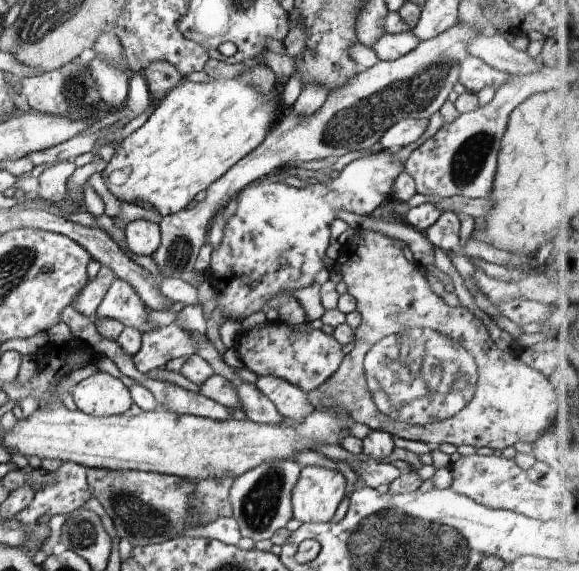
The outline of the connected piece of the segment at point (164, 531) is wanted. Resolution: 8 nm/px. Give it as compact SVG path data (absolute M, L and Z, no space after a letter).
M87 468L87 483L90 485L90 496L100 501L106 513L118 526L119 531L124 533L133 545L160 544L178 537L180 533L184 533L190 527L201 525L193 512L196 481L170 474L143 472L142 470L118 471L106 468Z

